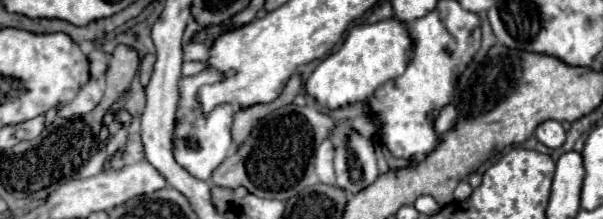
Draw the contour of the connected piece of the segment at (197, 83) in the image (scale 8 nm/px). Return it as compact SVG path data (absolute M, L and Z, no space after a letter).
M204 69L198 75L192 77L180 77L180 97L178 97L178 107L176 107L176 125L174 125L174 159L178 161L180 167L184 167L192 177L208 181L212 171L228 157L232 149L232 117L234 109L232 105L216 105L212 113L204 115L200 109L200 103L196 99L198 89L206 81L224 81L224 73L216 69Z

